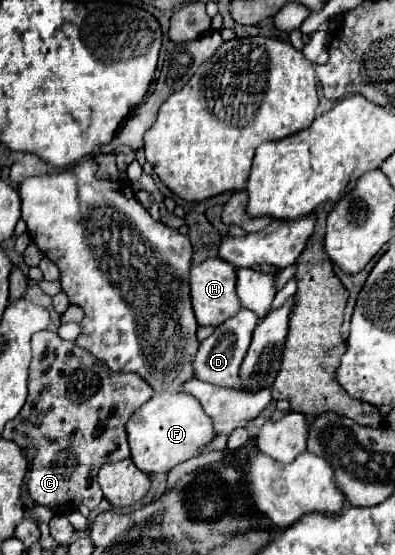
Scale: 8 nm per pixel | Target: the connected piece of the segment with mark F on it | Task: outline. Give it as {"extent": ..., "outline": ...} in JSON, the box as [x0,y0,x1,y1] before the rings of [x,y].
{"extent":[127,391,213,473],"outline":[[[157,391],[139,407],[127,421],[127,437],[131,447],[131,459],[143,473],[167,473],[175,465],[191,459],[213,437],[213,423],[201,409],[199,401],[189,393]]]}

